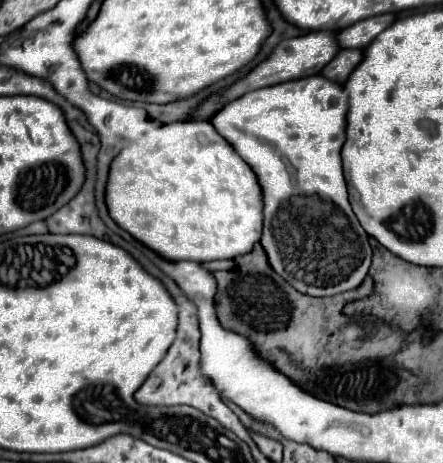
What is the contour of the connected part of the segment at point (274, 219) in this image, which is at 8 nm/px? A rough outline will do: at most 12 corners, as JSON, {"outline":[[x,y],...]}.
{"outline":[[312,75],[212,125],[262,185],[260,243],[312,297],[372,261],[348,203],[344,85]]}

